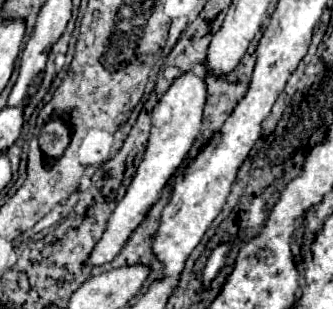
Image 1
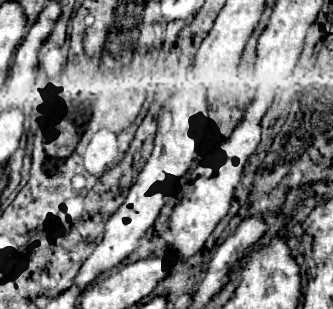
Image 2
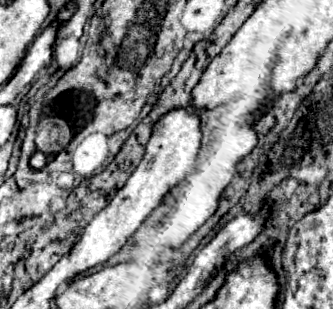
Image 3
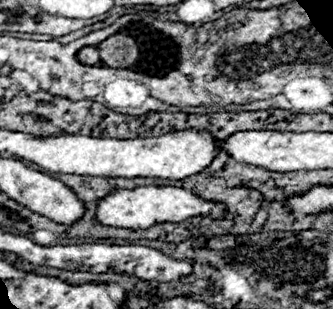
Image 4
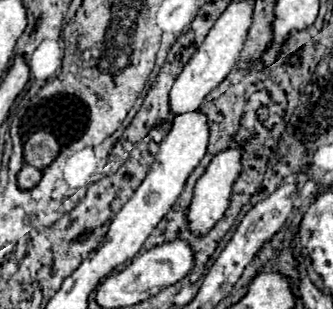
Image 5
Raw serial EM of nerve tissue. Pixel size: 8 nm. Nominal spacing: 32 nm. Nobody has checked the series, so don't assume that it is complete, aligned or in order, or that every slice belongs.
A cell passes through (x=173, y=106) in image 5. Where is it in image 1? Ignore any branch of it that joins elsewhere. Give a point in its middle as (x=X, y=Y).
(x=250, y=4)

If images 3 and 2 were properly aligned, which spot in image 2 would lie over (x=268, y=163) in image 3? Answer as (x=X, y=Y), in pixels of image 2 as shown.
(x=272, y=159)

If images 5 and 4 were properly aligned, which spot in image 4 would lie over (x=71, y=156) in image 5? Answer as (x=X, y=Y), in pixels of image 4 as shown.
(x=128, y=81)

